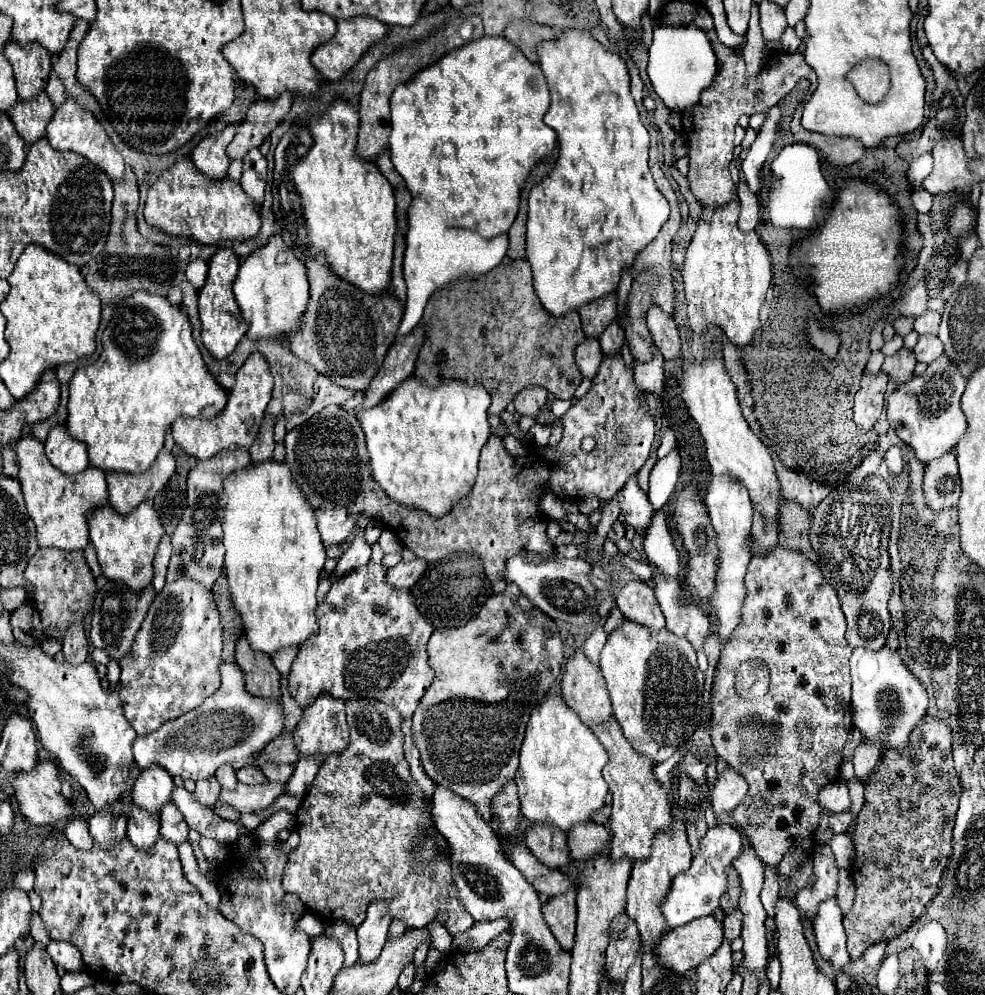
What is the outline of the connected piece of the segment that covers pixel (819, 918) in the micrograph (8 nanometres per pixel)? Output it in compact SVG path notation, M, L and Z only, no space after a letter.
M834 899L820 903L818 915L812 921L814 937L820 957L836 967L846 967L850 963L846 951L846 935L842 927L842 911Z

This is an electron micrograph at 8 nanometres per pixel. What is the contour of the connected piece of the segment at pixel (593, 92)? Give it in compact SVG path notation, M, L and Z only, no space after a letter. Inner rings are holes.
M562 31L560 39L556 41L544 41L538 47L538 55L540 55L540 67L542 73L548 81L548 89L552 95L552 103L544 115L544 123L548 127L552 127L558 135L560 141L560 157L552 169L552 173L538 183L528 197L528 221L526 221L526 259L532 267L532 277L534 277L534 291L542 303L544 309L548 309L548 313L552 313L554 317L562 317L568 311L578 311L582 305L588 305L600 297L606 297L608 293L616 293L618 291L618 283L620 283L620 275L624 269L632 267L636 261L636 255L656 237L656 233L660 231L660 227L664 225L664 221L668 221L670 215L670 207L668 201L662 197L662 193L656 189L656 183L652 179L652 173L648 169L648 131L640 121L638 109L634 105L634 99L630 95L630 75L626 69L624 59L620 59L614 53L608 53L590 33L582 33L582 31Z

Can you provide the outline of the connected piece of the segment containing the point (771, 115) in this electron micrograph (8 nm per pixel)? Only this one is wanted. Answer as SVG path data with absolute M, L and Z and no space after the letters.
M774 105L768 113L766 113L766 121L758 131L756 141L752 143L752 147L748 149L748 155L742 161L742 171L746 177L748 187L752 189L752 193L758 193L758 185L760 185L760 169L764 165L764 161L770 155L770 149L774 145L774 137L778 133L778 123L782 119L782 109L778 105Z

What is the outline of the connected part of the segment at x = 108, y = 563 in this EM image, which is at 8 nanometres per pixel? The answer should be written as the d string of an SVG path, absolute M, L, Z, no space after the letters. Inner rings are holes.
M144 501L136 511L122 517L114 513L112 507L100 507L90 515L90 543L96 547L98 563L102 573L116 583L124 583L130 591L140 593L154 579L154 557L158 553L158 543L164 537L164 527L156 517L152 501Z

